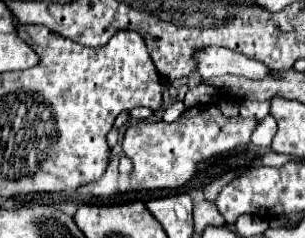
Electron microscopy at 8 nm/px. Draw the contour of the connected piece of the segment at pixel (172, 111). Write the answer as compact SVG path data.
M176 101L164 110L162 120L166 123L171 123L177 120L186 110L183 101Z

